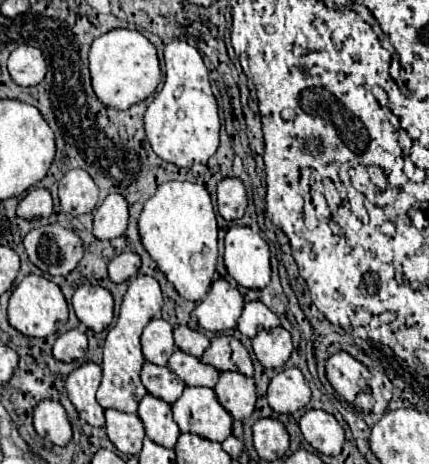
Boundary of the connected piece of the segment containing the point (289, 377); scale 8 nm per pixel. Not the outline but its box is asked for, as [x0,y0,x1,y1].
[268,367,310,413]

